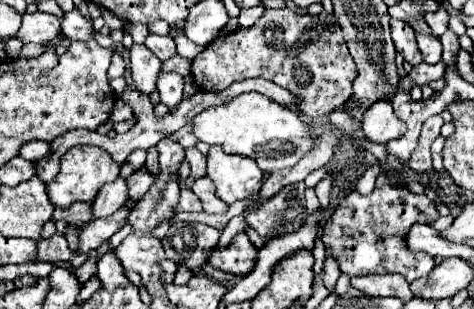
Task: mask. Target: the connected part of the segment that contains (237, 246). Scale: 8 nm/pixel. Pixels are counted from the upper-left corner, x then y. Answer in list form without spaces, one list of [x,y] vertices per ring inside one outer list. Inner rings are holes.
[[[240,232],[234,236],[234,240],[226,250],[214,252],[208,264],[234,276],[246,276],[250,270],[254,270],[254,264],[258,262],[256,258],[258,258],[258,248],[248,240],[244,232]]]

